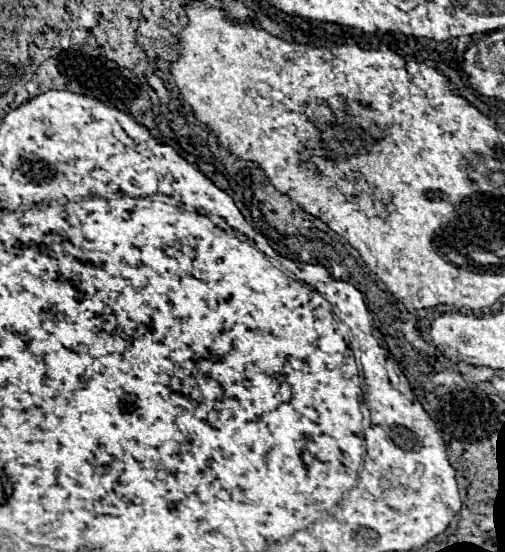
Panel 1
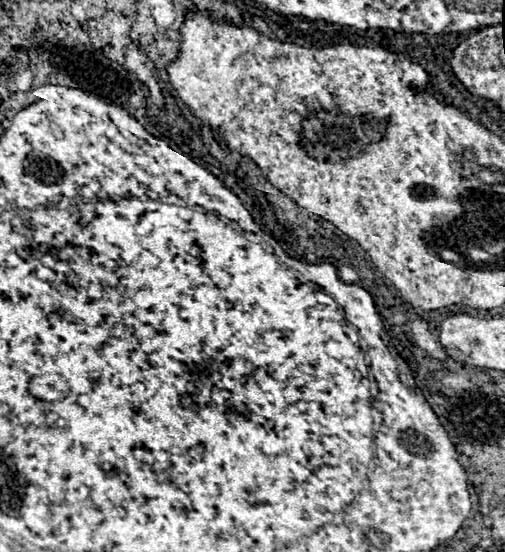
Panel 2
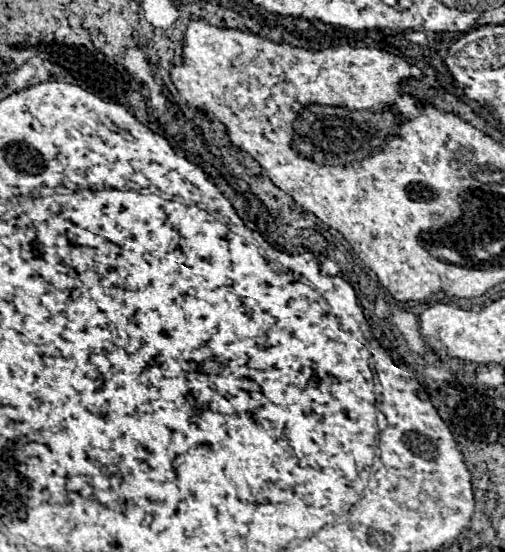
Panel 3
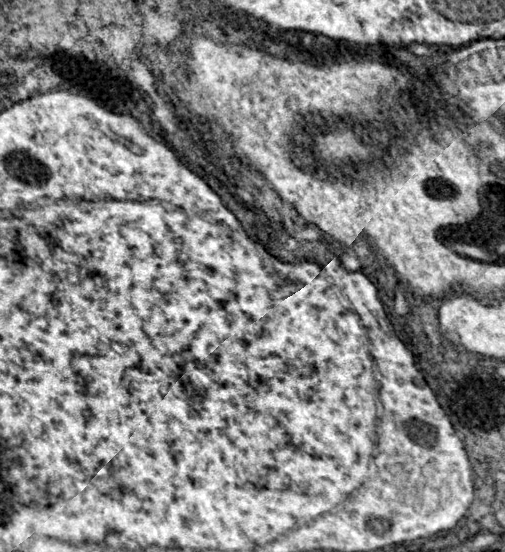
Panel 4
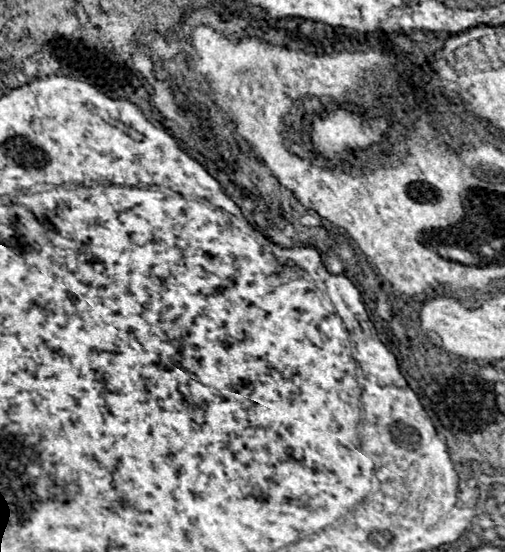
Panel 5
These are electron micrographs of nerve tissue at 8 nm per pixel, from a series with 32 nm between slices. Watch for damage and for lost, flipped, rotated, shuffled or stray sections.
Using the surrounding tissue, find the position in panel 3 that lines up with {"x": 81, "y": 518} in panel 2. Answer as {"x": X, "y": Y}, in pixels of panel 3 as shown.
{"x": 83, "y": 519}

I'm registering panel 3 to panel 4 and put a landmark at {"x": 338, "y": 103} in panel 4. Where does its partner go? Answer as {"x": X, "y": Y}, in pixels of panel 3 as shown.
{"x": 335, "y": 91}

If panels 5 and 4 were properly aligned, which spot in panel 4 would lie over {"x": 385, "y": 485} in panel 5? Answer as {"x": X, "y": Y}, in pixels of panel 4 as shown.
{"x": 383, "y": 472}

